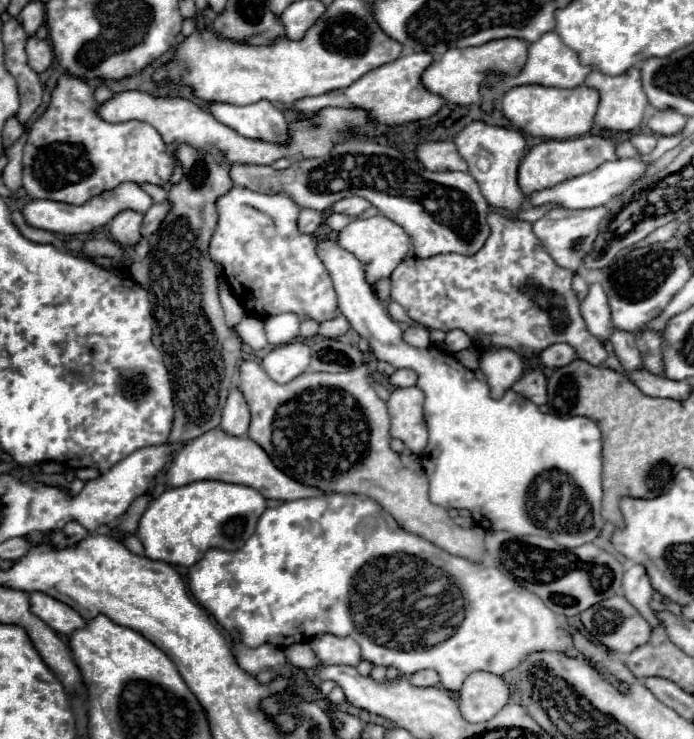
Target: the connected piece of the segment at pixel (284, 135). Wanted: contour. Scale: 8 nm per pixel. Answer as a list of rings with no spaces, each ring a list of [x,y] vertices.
[[[254,102],[248,106],[210,104],[216,120],[230,126],[238,134],[272,144],[288,144],[288,122],[284,112],[272,102]]]

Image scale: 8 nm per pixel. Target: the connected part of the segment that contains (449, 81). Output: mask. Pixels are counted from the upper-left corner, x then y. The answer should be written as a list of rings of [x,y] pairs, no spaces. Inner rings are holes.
[[[504,38],[504,40],[492,40],[484,46],[476,48],[452,48],[446,50],[438,60],[434,60],[424,72],[422,72],[422,84],[428,92],[440,96],[446,102],[452,104],[476,104],[480,102],[480,84],[484,82],[484,74],[488,70],[494,72],[506,72],[506,74],[518,74],[526,62],[528,56],[528,42],[518,38]]]

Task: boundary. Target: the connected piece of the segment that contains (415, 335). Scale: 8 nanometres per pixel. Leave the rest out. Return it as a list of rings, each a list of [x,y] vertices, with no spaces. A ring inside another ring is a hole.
[[[410,326],[406,332],[404,332],[404,340],[414,346],[414,348],[428,348],[432,342],[430,342],[430,336],[428,336],[428,330],[422,328],[422,326]]]

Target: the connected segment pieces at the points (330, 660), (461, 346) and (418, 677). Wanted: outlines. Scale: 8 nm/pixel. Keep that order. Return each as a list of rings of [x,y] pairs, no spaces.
[[[322,634],[314,636],[310,640],[312,650],[316,652],[318,660],[326,666],[330,664],[348,664],[358,666],[360,658],[360,646],[354,638],[340,638],[334,634]]]
[[[450,330],[446,334],[446,340],[444,342],[448,344],[450,352],[460,352],[460,350],[466,350],[466,348],[472,346],[470,336],[466,332],[462,332],[462,330]]]
[[[418,670],[410,676],[410,682],[414,686],[420,686],[420,688],[426,688],[426,686],[438,686],[440,684],[440,676],[436,670]]]

